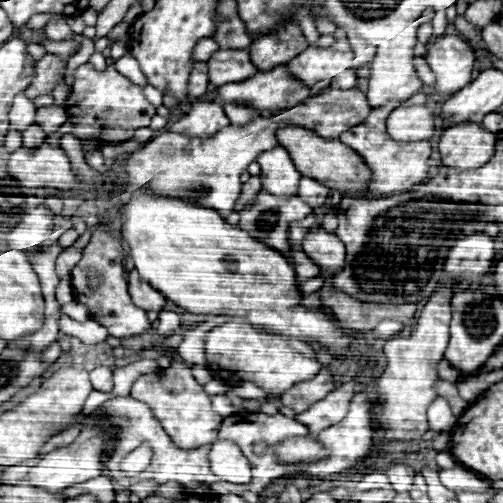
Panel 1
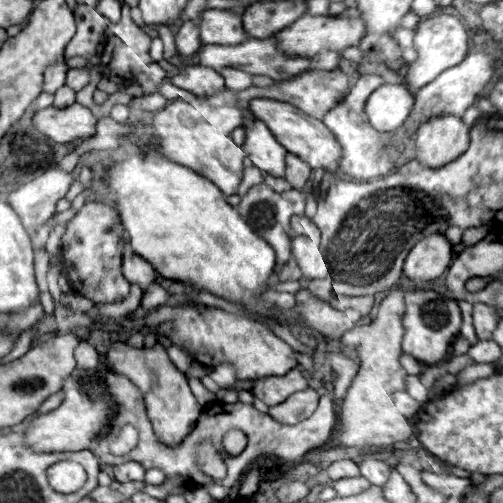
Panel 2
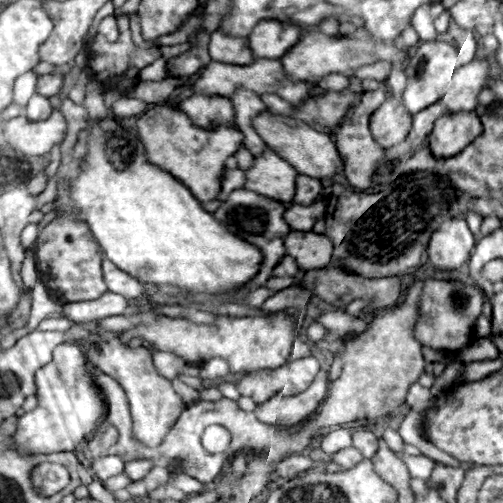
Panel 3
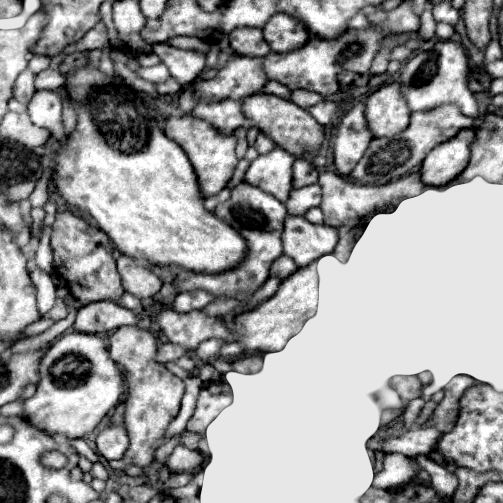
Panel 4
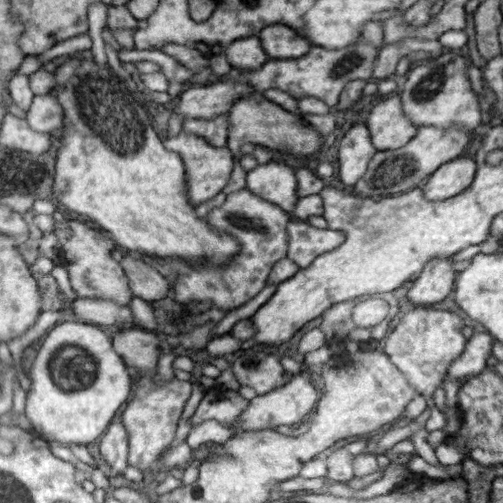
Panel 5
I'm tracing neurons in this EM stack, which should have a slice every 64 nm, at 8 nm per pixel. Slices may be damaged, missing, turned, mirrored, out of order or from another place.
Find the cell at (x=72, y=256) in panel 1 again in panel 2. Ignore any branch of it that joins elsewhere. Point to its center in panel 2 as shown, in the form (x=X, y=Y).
(x=56, y=237)

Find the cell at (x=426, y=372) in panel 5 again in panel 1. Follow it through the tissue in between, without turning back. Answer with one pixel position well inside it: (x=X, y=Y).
(x=479, y=325)

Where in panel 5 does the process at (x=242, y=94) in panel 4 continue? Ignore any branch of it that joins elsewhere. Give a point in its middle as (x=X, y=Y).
(x=206, y=102)

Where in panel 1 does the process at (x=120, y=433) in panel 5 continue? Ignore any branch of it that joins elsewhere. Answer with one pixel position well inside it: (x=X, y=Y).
(x=144, y=491)

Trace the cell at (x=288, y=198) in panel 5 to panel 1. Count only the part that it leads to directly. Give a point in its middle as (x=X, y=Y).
(x=279, y=176)

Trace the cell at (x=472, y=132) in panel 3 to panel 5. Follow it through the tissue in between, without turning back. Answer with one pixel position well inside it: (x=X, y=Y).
(x=451, y=179)

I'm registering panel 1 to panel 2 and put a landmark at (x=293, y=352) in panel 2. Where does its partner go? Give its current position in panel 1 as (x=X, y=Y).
(x=321, y=356)

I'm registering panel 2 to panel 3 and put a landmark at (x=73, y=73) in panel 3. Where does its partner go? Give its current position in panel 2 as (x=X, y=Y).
(x=95, y=72)

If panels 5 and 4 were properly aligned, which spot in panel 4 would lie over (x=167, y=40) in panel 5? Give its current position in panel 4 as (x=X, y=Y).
(x=174, y=32)

